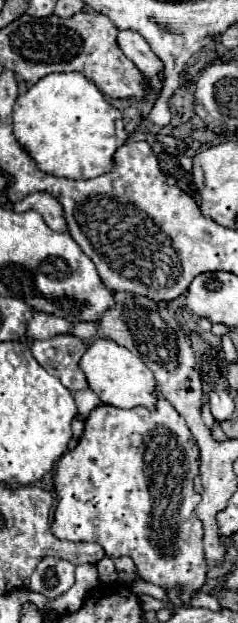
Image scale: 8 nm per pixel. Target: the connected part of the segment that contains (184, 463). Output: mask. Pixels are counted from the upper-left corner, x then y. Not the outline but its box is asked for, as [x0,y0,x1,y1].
[51,391,205,607]

